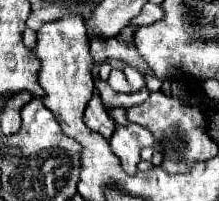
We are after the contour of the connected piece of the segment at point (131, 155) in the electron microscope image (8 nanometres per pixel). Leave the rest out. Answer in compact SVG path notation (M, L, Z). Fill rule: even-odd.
M138 123L116 125L116 131L110 137L110 147L112 147L114 155L122 161L122 167L126 169L126 173L136 173L138 171L136 165L140 163L140 151L144 147L154 149L154 157L152 157L154 165L162 163L162 155L158 151L156 137L152 135L150 129L146 129Z

